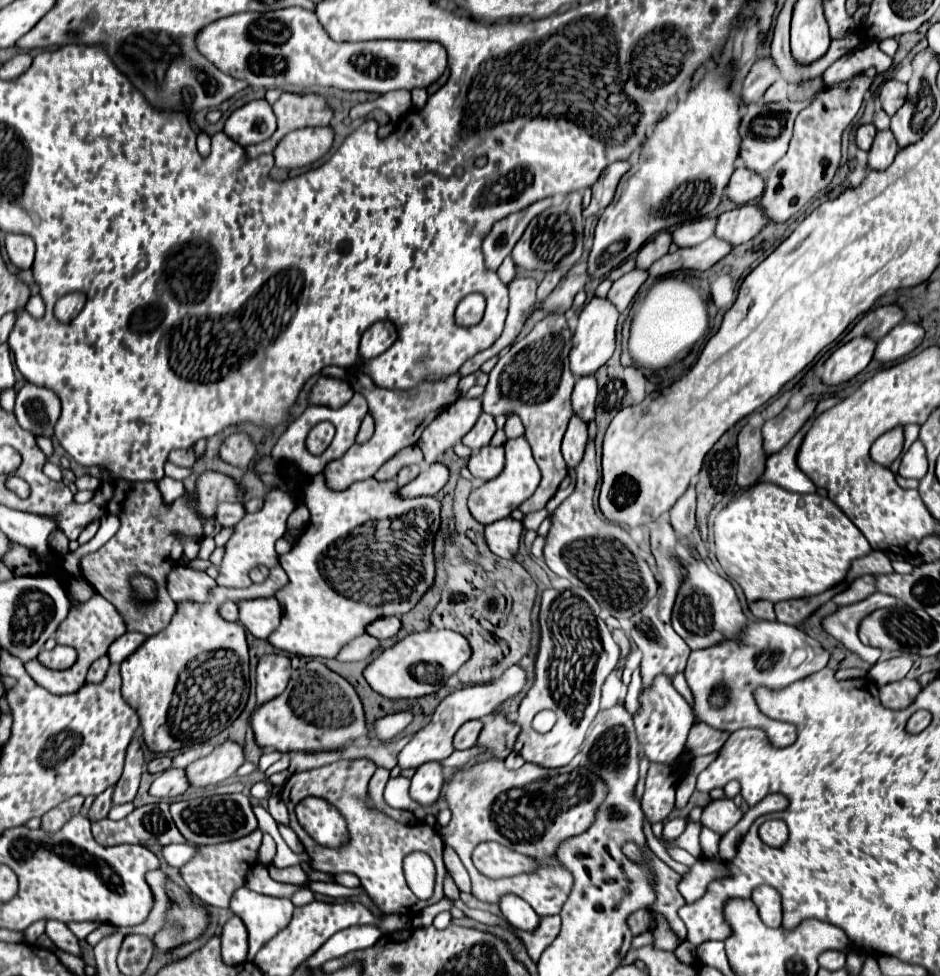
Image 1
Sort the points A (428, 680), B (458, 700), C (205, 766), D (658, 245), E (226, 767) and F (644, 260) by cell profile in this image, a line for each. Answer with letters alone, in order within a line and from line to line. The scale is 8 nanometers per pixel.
A
B
C E
D F

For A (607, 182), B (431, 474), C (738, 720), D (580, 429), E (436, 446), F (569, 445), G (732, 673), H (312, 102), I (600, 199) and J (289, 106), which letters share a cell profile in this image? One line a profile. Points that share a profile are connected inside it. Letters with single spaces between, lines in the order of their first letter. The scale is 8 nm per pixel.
A I
B
C G
D F
E
H J

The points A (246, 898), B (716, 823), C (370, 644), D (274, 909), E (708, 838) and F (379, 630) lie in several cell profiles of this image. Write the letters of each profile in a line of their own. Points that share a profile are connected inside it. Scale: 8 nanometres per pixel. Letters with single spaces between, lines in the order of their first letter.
A D
B
C
E
F

